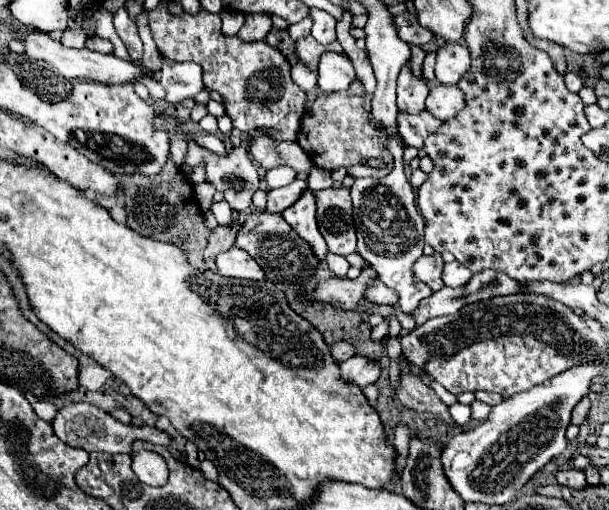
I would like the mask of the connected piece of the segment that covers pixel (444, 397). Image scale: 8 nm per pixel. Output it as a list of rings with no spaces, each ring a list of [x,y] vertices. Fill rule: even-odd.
[[[431,381],[431,389],[435,389],[435,393],[437,393],[437,397],[449,407],[449,405],[453,405],[453,403],[457,403],[457,397],[453,395],[453,393],[449,393],[443,385],[439,385],[439,383],[435,383],[435,381]]]

